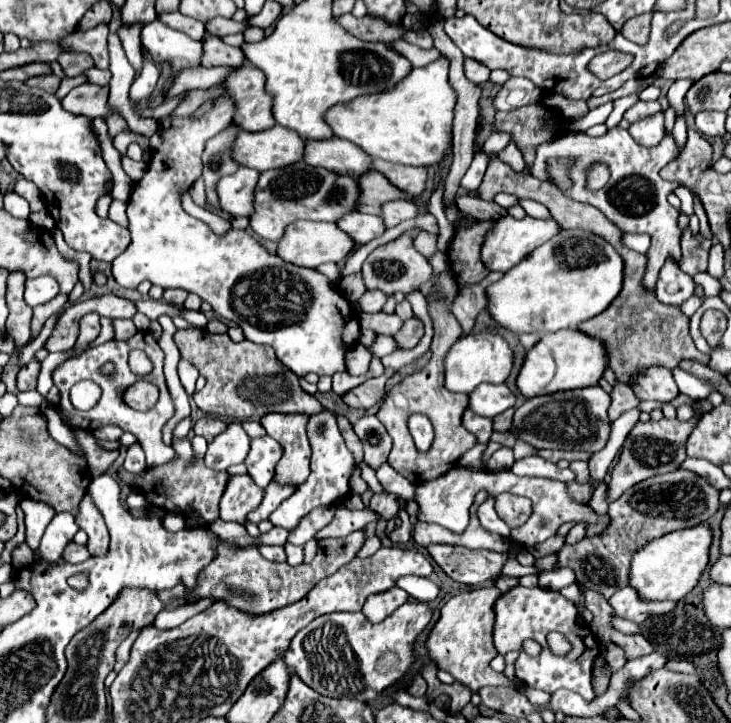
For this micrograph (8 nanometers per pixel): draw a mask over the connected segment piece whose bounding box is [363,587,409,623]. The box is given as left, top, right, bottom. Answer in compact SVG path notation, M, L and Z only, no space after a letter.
M391 587L389 591L371 595L371 597L367 599L367 605L363 607L363 613L367 615L369 621L379 623L379 621L383 621L385 617L389 617L395 609L399 609L407 599L409 599L409 595L407 595L403 589Z

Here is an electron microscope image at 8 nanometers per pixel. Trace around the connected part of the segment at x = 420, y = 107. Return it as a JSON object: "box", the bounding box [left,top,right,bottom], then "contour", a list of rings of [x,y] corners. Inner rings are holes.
{"box":[325,59,455,167],"contour":[[[439,59],[427,67],[411,69],[395,87],[379,93],[359,95],[347,103],[337,103],[325,113],[325,123],[335,137],[347,139],[373,159],[389,163],[429,167],[441,163],[451,141],[451,121],[455,91],[447,81],[449,61]]]}

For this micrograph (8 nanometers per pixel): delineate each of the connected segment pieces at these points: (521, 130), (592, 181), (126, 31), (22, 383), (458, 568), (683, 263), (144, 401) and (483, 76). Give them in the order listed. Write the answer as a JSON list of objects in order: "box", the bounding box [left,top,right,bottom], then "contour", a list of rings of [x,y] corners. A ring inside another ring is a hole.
[{"box":[493,105,563,165],"contour":[[[527,105],[527,107],[519,107],[515,111],[507,111],[507,113],[497,111],[493,129],[497,133],[509,133],[511,141],[515,141],[515,145],[523,153],[527,165],[531,165],[531,161],[535,159],[535,147],[539,143],[551,141],[551,137],[555,137],[553,131],[543,129],[545,121],[563,121],[563,119],[555,113],[551,113],[547,107]]]},{"box":[587,163,610,191],"contour":[[[598,163],[593,166],[587,175],[587,183],[589,188],[595,191],[603,188],[610,178],[609,169],[605,164]]]},{"box":[117,23,143,72],"contour":[[[136,23],[135,25],[130,26],[122,25],[117,31],[125,54],[136,72],[140,72],[142,69],[143,59],[141,54],[141,41],[139,34],[141,28],[141,25]]]},{"box":[17,359,41,391],"contour":[[[33,359],[31,363],[23,365],[19,375],[17,375],[17,387],[19,391],[29,391],[29,389],[37,389],[37,377],[41,371],[41,363],[37,359]]]},{"box":[427,545,507,585],"contour":[[[429,545],[427,551],[453,581],[465,585],[481,585],[483,581],[495,579],[507,559],[507,553],[453,545]]]},{"box":[679,231,711,277],"contour":[[[685,231],[683,237],[681,237],[681,261],[679,261],[679,267],[695,277],[695,273],[703,273],[707,271],[707,253],[709,253],[709,247],[711,247],[711,241],[703,239],[701,235],[693,237],[691,231]]]},{"box":[123,379,159,411],"contour":[[[145,379],[137,381],[137,383],[131,385],[129,389],[125,389],[125,393],[123,393],[123,401],[125,401],[129,407],[137,409],[137,411],[147,411],[147,409],[151,409],[151,407],[155,405],[157,397],[159,397],[159,389],[155,389],[155,385],[151,385],[151,383],[145,381]]]},{"box":[465,59,489,85],"contour":[[[465,59],[465,77],[475,83],[475,85],[481,85],[489,79],[489,69],[479,63],[479,61],[473,61],[473,59]]]}]

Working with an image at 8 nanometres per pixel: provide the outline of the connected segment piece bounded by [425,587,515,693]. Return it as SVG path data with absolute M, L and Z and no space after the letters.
M483 587L459 593L451 597L443 607L439 621L433 625L425 647L429 651L429 657L437 663L439 669L451 673L457 683L463 683L471 689L471 693L479 693L479 689L487 685L509 685L515 687L511 681L505 679L505 675L495 673L489 663L497 655L493 647L493 603L501 595L497 587Z

